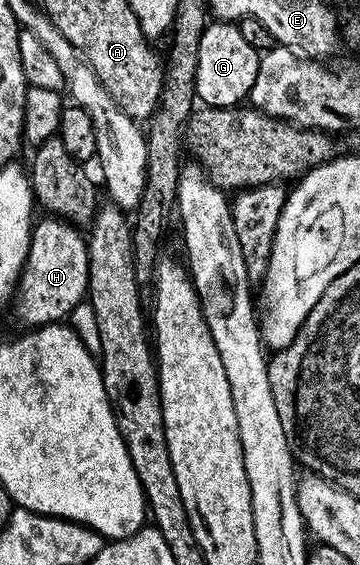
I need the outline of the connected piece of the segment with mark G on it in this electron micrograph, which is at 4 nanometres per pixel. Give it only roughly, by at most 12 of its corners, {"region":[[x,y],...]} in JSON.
{"region":[[211,22],[195,95],[208,108],[250,97],[261,53],[238,23]]}

